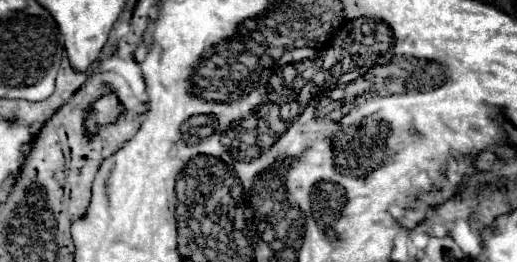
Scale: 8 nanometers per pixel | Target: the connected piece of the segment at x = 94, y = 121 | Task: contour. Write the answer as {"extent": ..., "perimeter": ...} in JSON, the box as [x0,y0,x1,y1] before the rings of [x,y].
{"extent":[85,92,125,136],"perimeter":[[[107,92],[101,98],[97,98],[91,104],[91,110],[85,118],[85,132],[87,136],[95,136],[99,132],[99,126],[109,126],[115,120],[119,120],[119,116],[125,112],[125,106],[121,104],[121,100],[115,96],[115,92]]]}

